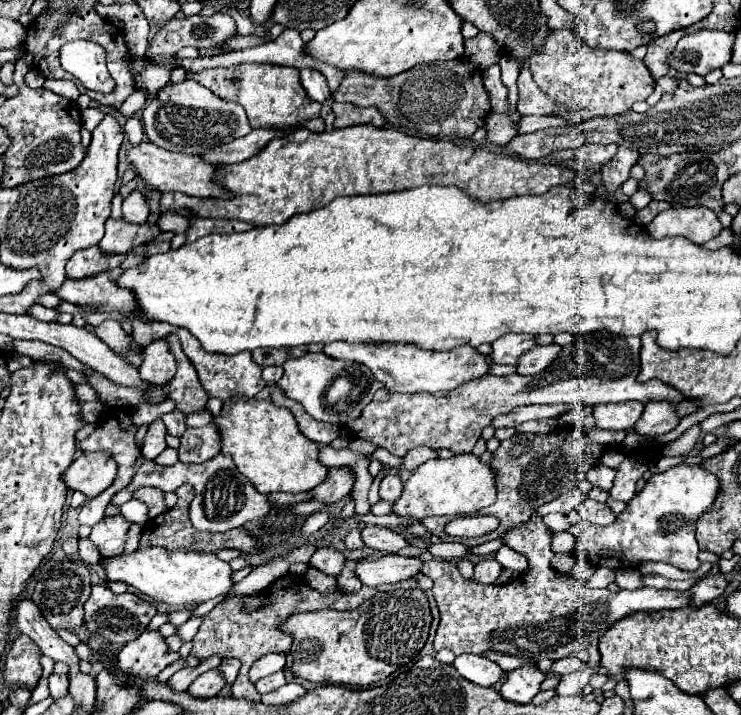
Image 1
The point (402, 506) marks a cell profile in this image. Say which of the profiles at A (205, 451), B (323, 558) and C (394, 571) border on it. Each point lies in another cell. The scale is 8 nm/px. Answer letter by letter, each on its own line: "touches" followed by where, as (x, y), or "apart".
A: apart
B: apart
C: apart

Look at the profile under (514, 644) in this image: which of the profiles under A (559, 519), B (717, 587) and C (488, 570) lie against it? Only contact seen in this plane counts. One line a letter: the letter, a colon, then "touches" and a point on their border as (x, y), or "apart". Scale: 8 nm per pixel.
A: touches (544, 525)
B: touches (689, 597)
C: touches (482, 583)

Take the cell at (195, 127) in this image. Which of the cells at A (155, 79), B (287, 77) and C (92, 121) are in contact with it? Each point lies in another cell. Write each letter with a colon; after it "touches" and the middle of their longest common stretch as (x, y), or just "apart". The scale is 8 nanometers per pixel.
A: touches (158, 90)
B: touches (223, 99)
C: apart

